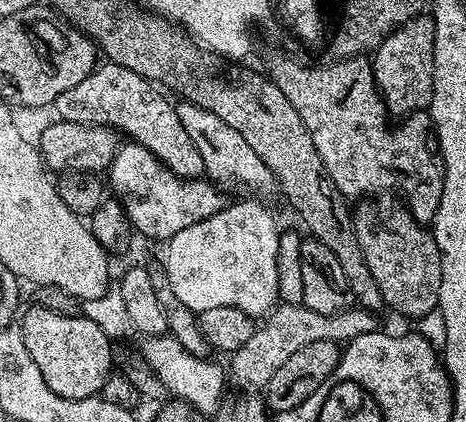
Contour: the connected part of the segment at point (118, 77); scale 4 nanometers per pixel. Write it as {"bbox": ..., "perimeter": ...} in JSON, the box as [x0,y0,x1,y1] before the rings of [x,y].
{"bbox":[52,61,205,179],"perimeter":[[[106,61],[91,71],[87,80],[75,84],[75,88],[56,98],[52,109],[57,110],[56,117],[63,122],[109,126],[118,135],[147,148],[172,174],[178,174],[180,178],[200,179],[205,174],[203,159],[176,116],[176,105],[172,101],[169,103],[160,92],[148,78],[131,72],[131,68]]]}

